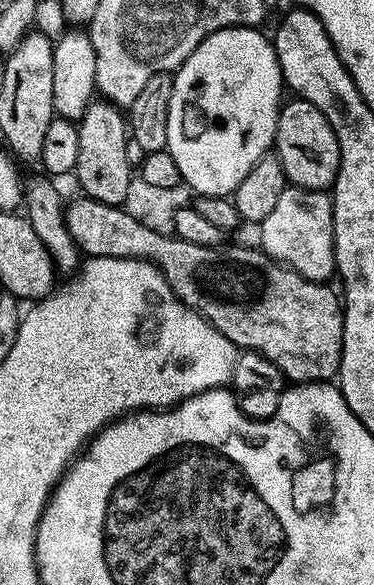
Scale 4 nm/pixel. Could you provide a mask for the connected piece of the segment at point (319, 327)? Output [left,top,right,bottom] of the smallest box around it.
[65,195,345,383]

